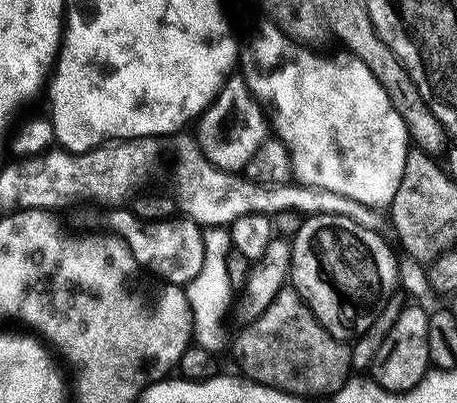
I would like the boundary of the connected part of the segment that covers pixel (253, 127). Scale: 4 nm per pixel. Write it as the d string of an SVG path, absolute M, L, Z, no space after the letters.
M231 76L224 81L219 93L199 115L198 126L197 141L203 155L217 168L232 172L246 171L249 160L253 160L253 152L269 137L268 115L259 99L252 96L242 76Z

